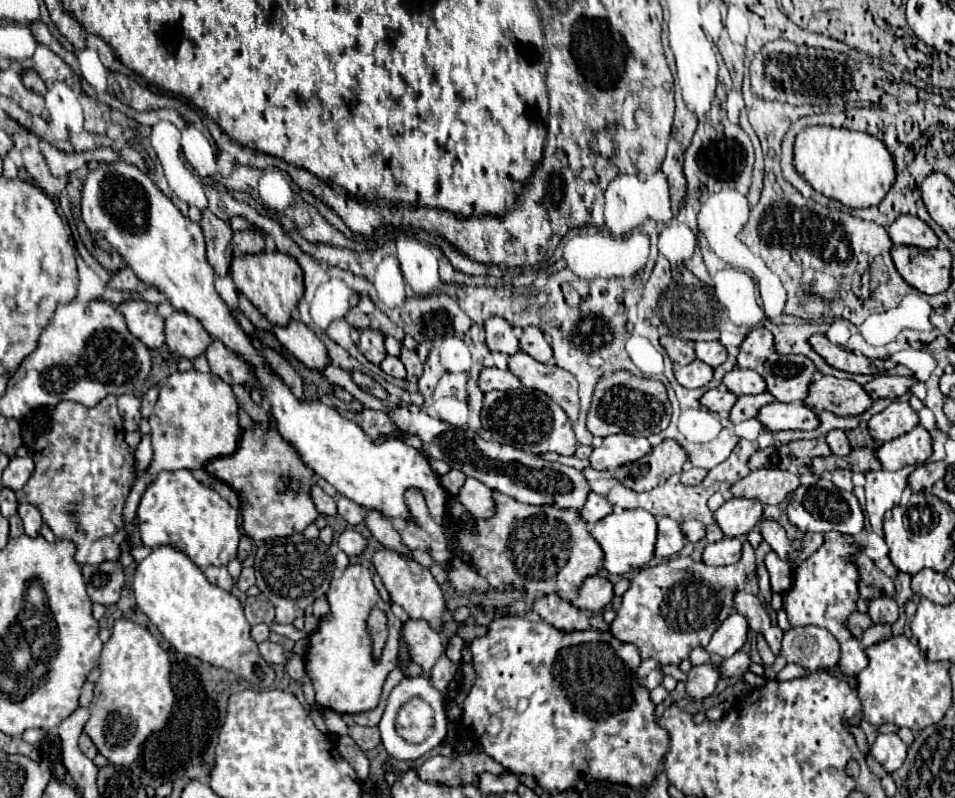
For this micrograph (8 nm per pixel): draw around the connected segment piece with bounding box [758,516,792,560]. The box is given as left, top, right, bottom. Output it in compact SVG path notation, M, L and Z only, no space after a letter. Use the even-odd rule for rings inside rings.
M762 516L762 522L758 524L760 532L764 534L766 542L772 546L772 550L782 558L782 560L788 560L788 552L792 550L790 548L790 542L786 538L786 530L782 528L782 524L778 520L772 520L772 518L766 518Z

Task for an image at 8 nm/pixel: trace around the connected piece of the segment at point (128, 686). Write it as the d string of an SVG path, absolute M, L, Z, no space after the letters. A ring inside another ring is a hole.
M122 618L114 624L112 638L104 644L98 670L100 678L94 688L84 732L108 762L128 766L138 760L144 740L164 728L170 718L174 706L170 658L146 628Z

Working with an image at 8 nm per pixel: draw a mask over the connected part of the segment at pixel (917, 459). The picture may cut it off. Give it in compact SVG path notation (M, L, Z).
M916 426L904 436L898 436L890 442L884 442L880 448L874 450L876 458L880 460L884 470L900 470L908 464L920 466L932 454L932 438L928 430Z

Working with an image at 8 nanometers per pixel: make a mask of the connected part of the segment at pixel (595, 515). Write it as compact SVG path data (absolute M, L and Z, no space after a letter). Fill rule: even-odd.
M590 492L588 498L586 498L586 506L582 506L582 510L580 510L580 516L582 516L586 522L592 524L592 522L602 520L602 518L608 516L610 512L612 512L612 504L610 504L604 496Z

